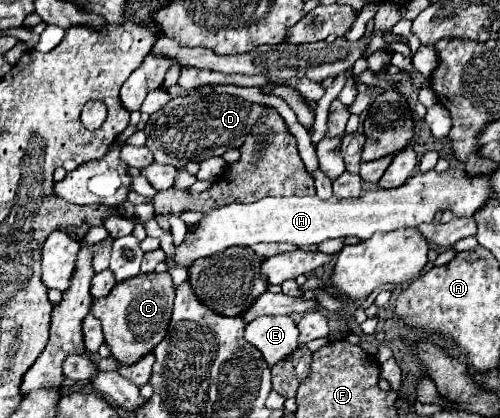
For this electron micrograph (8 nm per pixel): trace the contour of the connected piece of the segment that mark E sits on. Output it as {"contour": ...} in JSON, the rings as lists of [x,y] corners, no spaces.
{"contour":[[[263,315],[245,327],[245,339],[263,353],[263,359],[269,365],[295,351],[299,345],[297,335],[299,329],[289,315]]]}

